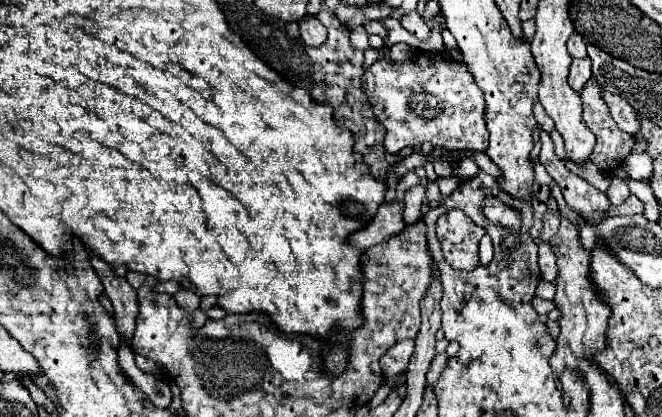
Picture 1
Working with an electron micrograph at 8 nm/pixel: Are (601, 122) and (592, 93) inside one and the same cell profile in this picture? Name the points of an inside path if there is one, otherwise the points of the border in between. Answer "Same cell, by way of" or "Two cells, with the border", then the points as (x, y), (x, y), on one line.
Same cell, by way of (601, 108)

